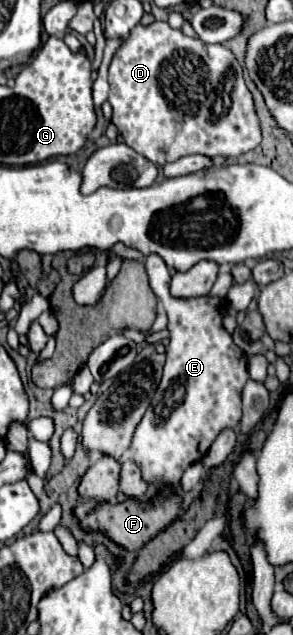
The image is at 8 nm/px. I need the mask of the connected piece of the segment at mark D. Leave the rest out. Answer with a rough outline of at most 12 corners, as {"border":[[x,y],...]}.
{"border":[[137,24],[111,122],[163,166],[261,142],[231,50]]}

